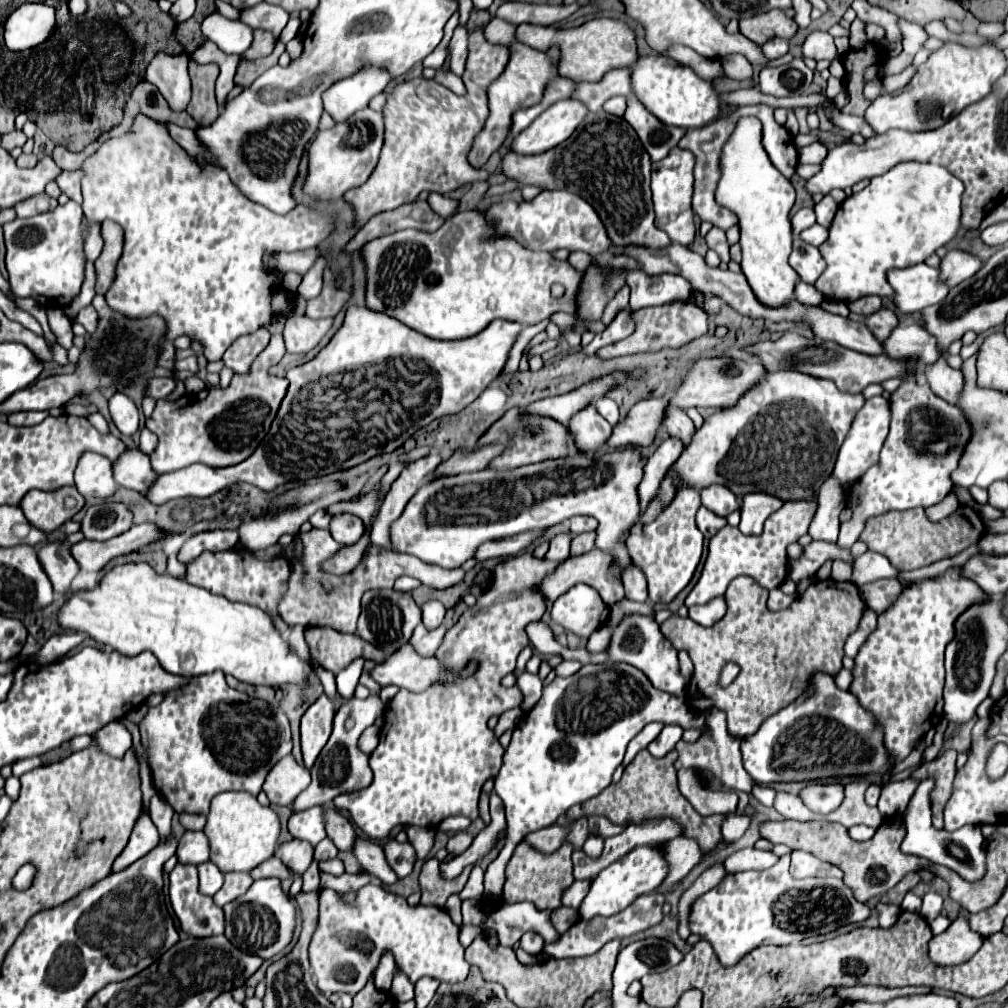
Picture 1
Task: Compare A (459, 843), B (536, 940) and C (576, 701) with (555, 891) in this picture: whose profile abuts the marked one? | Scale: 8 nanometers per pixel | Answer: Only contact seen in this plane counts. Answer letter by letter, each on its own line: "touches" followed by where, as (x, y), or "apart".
A: apart
B: apart
C: touches (504, 875)

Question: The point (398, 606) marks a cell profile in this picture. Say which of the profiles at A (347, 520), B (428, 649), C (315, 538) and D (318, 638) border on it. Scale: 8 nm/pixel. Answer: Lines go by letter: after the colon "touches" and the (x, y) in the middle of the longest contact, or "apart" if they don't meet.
A: apart
B: touches (412, 633)
C: touches (361, 604)
D: touches (371, 643)

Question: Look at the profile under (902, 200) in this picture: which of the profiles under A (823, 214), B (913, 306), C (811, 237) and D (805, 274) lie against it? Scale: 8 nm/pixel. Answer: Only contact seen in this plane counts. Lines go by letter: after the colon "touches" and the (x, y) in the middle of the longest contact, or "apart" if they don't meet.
A: touches (834, 215)
B: touches (898, 268)
C: touches (827, 237)
D: touches (824, 264)

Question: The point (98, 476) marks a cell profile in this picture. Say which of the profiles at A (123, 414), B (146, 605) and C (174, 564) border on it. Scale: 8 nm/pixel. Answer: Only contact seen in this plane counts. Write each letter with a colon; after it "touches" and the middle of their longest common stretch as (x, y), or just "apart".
A: apart
B: apart
C: apart

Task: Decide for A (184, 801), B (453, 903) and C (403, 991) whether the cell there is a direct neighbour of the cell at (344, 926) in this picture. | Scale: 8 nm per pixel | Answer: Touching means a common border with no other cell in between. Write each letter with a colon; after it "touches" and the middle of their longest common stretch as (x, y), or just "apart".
A: apart
B: touches (449, 916)
C: touches (406, 976)

